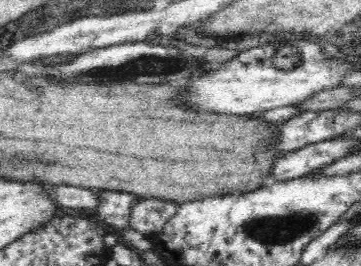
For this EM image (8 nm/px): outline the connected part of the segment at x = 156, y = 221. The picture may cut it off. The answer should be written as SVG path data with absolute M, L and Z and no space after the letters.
M136 197L131 204L129 226L146 236L160 232L169 218L178 212L179 204L159 198Z

